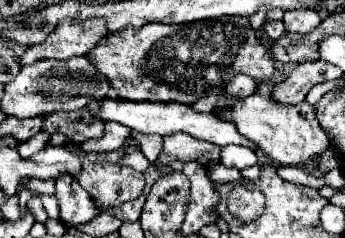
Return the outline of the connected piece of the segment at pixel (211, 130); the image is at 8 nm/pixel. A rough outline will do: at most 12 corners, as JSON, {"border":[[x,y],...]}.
{"border":[[101,99],[87,109],[139,133],[187,133],[257,151],[233,123],[181,103]]}

